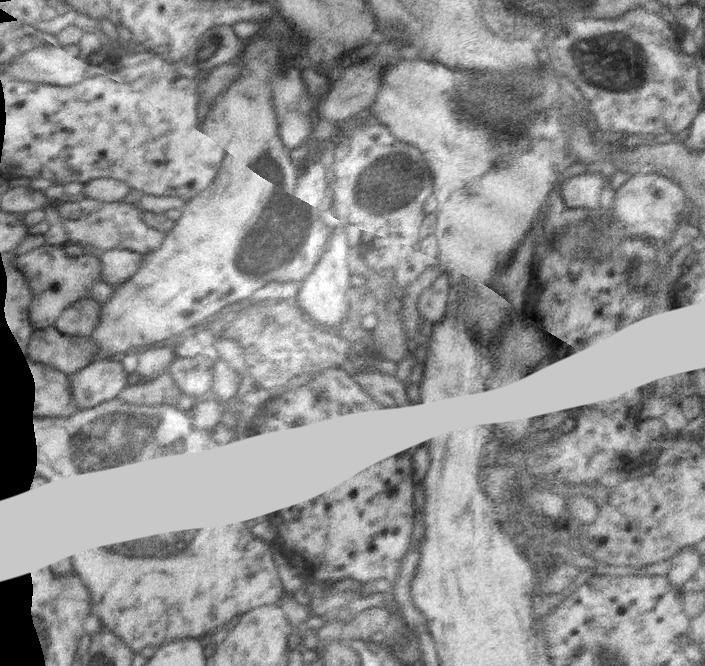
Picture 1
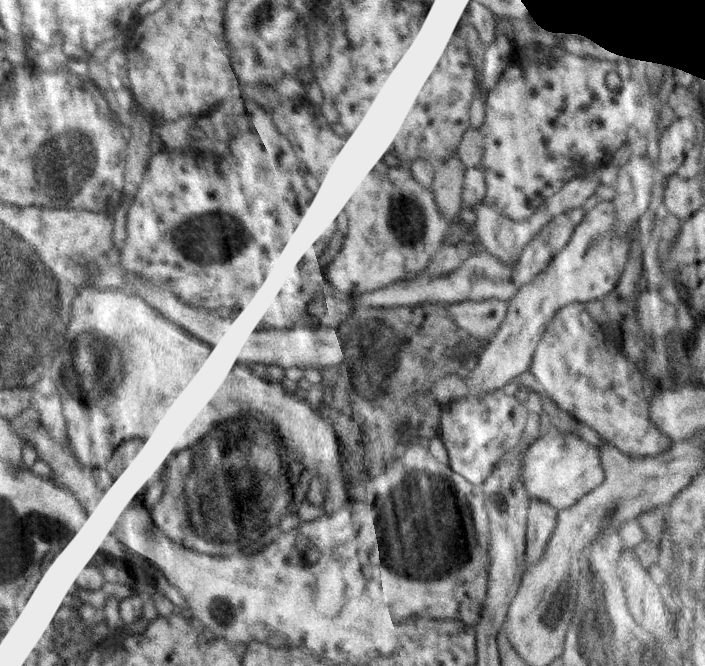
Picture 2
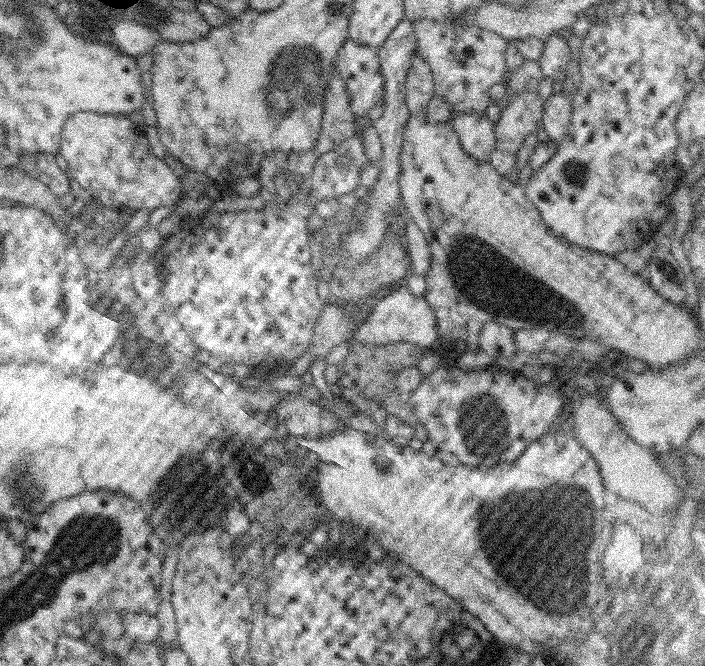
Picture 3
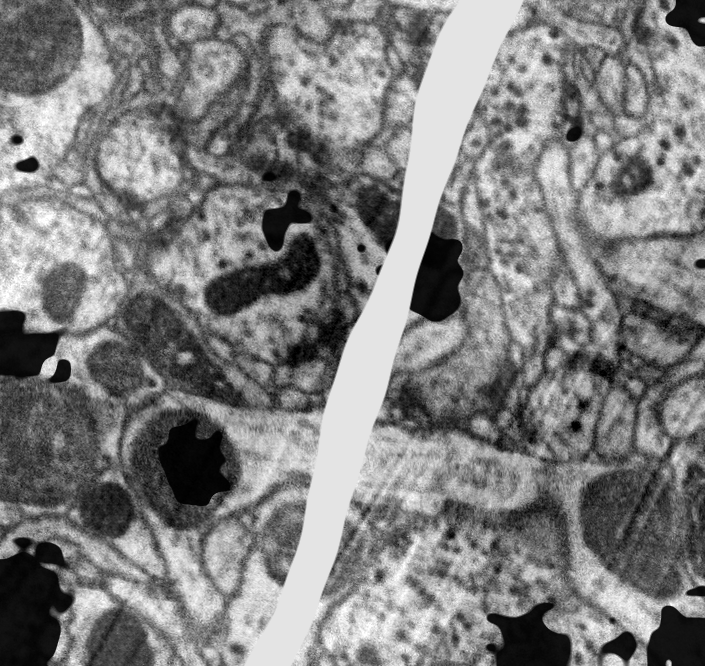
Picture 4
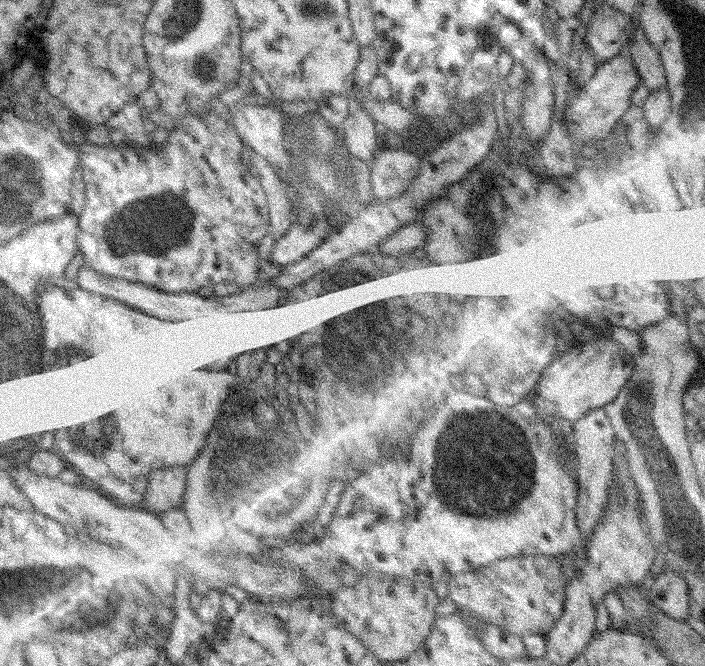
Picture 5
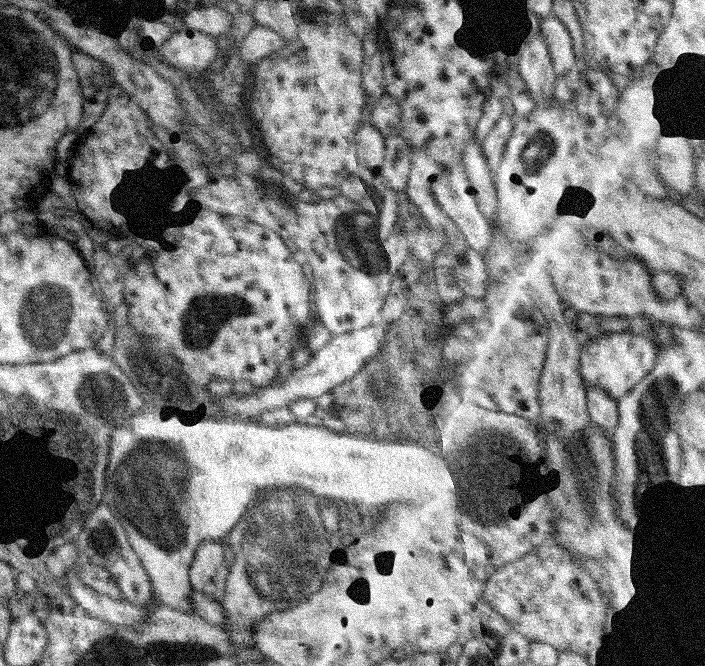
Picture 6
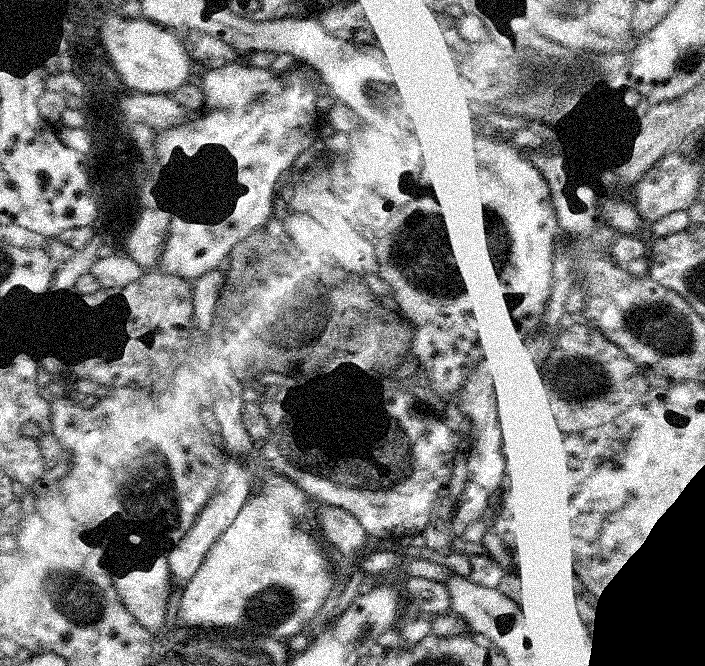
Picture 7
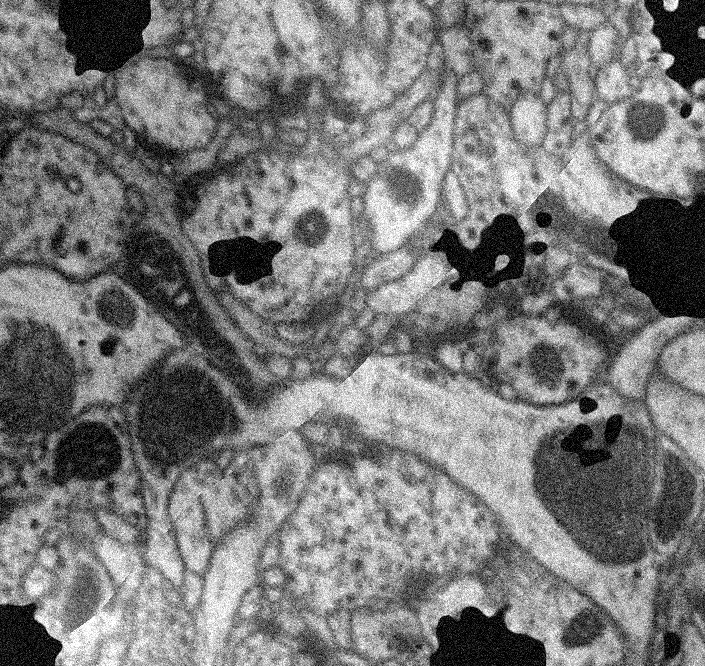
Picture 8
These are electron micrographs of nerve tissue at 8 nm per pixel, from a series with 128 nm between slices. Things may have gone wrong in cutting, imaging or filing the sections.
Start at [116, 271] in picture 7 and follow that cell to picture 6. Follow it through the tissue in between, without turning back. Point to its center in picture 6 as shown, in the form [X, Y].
[370, 143]

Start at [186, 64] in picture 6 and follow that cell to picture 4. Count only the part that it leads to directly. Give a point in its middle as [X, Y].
[192, 22]

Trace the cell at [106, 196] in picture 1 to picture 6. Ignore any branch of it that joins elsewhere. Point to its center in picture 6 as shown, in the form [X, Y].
[555, 34]

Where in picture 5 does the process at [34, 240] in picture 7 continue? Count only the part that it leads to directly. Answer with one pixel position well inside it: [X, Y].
[362, 17]

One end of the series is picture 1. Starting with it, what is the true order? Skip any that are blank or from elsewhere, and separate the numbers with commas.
1, 3, 8, 4, 6, 2, 5, 7

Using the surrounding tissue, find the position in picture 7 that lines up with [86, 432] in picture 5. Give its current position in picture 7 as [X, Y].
[290, 595]

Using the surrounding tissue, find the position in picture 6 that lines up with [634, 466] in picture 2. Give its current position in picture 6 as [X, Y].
[671, 338]

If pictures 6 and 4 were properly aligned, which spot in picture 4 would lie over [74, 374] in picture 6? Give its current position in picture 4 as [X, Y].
[84, 343]

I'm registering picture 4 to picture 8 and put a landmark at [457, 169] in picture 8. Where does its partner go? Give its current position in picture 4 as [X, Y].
[483, 202]

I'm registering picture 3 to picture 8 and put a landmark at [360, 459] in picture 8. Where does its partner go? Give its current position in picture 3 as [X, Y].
[335, 559]

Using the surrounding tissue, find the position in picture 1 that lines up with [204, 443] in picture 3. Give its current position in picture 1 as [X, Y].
[487, 560]

